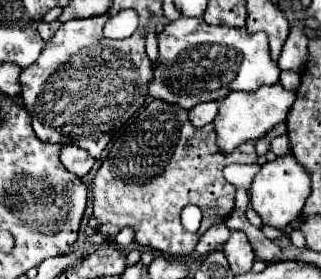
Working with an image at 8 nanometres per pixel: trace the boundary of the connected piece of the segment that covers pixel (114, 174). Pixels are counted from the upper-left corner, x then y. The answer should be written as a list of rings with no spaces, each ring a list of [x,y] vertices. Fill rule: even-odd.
[[[152,100],[146,108],[142,108],[120,132],[114,140],[106,160],[98,168],[92,194],[94,194],[94,216],[100,222],[100,234],[110,240],[126,226],[136,230],[136,242],[158,250],[168,256],[190,256],[200,240],[200,236],[214,224],[224,222],[234,210],[236,188],[226,182],[222,170],[228,164],[254,164],[258,162],[254,142],[244,142],[232,154],[224,154],[216,148],[216,130],[214,124],[206,124],[202,128],[194,128],[188,120],[188,110],[168,104],[164,100]],[[194,204],[202,210],[202,224],[198,232],[186,232],[180,224],[180,212],[184,206]]]

